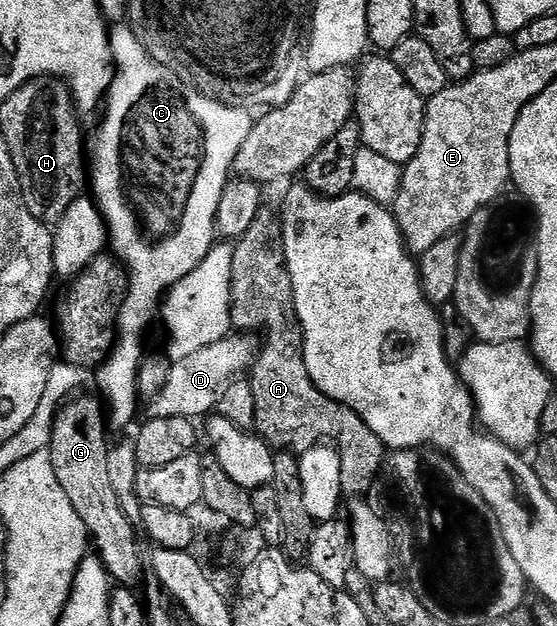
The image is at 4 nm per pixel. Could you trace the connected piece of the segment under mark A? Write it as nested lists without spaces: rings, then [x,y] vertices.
[[[270,206],[260,208],[257,218],[253,218],[253,226],[249,226],[247,233],[239,237],[233,251],[231,323],[240,333],[255,334],[259,332],[258,328],[267,328],[267,349],[262,349],[249,372],[253,402],[257,402],[254,431],[276,449],[290,450],[295,454],[305,453],[311,448],[320,447],[324,442],[330,442],[339,449],[344,493],[366,493],[371,488],[369,486],[374,482],[375,475],[381,470],[384,471],[389,452],[384,448],[381,438],[377,438],[377,434],[373,434],[373,430],[365,426],[365,422],[355,411],[329,398],[315,385],[313,378],[309,378],[309,370],[303,361],[303,330],[297,318],[293,282],[283,249],[282,215],[276,209],[274,212]]]

